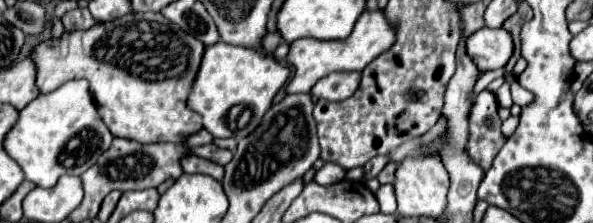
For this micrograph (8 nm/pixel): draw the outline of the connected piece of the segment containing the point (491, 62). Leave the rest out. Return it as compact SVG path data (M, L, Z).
M484 26L466 38L466 52L480 72L504 68L512 50L512 36L504 28Z

